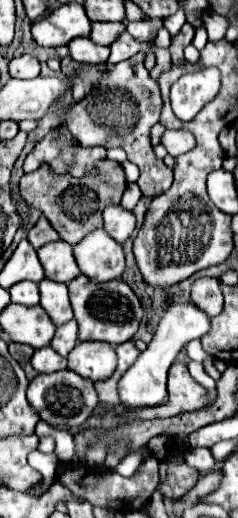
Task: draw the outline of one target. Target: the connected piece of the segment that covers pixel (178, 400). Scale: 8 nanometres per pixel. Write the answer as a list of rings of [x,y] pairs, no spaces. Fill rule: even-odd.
[[[175,362],[169,368],[169,400],[167,404],[129,410],[123,414],[123,420],[153,420],[153,418],[169,418],[179,412],[201,410],[211,404],[209,392],[191,378],[185,364]]]

